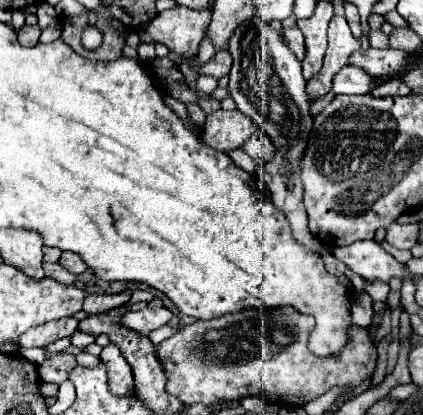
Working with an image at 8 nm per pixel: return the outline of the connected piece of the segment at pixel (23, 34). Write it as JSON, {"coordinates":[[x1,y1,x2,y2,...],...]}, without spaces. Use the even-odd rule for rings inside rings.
{"coordinates":[[24,26,18,30,18,40,22,46,36,46,40,38,40,26]]}

